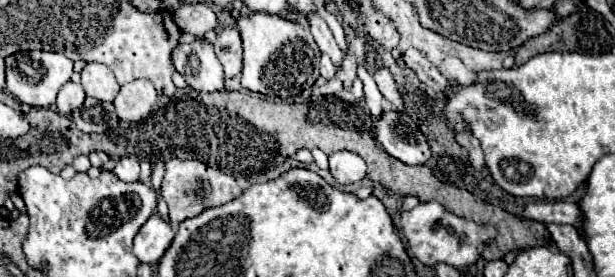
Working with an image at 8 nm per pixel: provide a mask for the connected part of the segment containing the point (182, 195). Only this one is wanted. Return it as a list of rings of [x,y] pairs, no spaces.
[[[169,159],[167,161],[161,195],[169,205],[169,219],[173,225],[189,219],[189,217],[195,217],[197,213],[201,213],[209,207],[225,205],[225,203],[233,201],[235,197],[239,197],[241,193],[243,193],[243,189],[235,181],[235,177],[231,177],[219,169],[213,169],[201,161],[195,161],[195,159],[187,159],[187,161]]]

